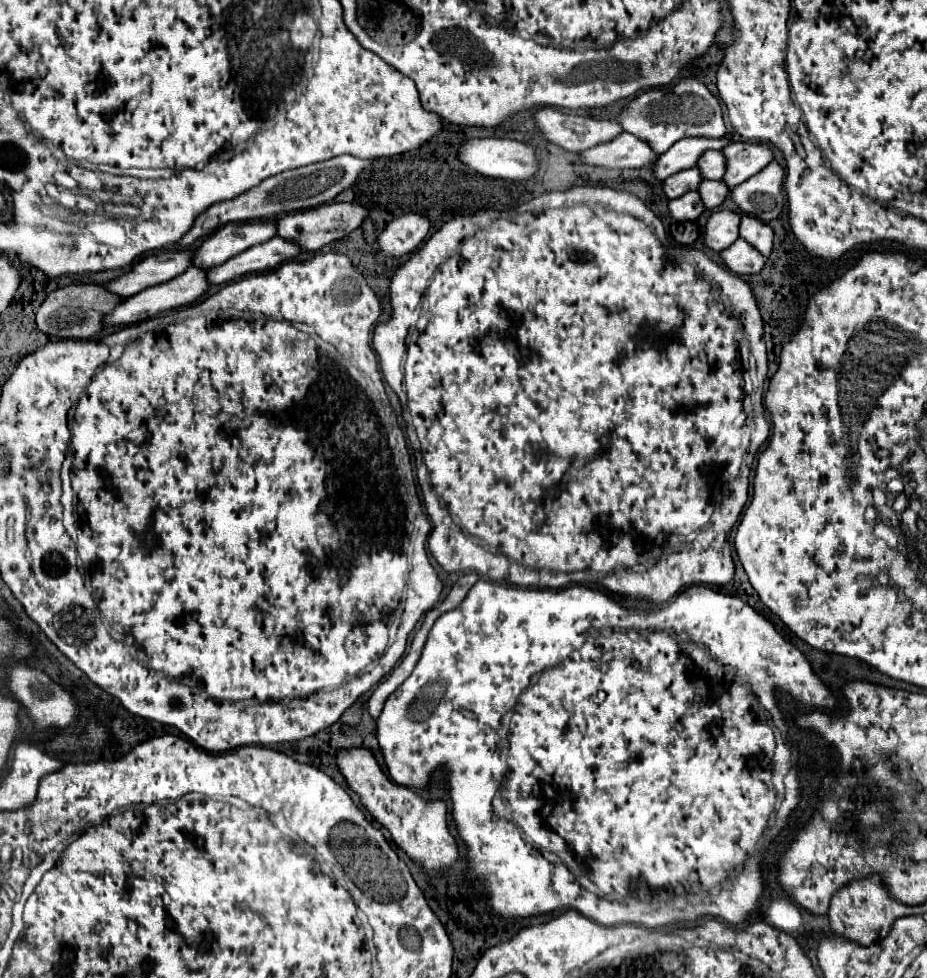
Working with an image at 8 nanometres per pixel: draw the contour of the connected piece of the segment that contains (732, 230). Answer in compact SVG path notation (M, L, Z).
M718 210L710 216L704 232L704 242L708 248L722 252L738 238L740 214L734 210Z

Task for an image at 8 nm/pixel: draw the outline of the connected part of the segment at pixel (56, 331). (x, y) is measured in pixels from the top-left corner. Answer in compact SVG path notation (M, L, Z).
M70 284L60 290L54 290L46 296L44 304L36 312L36 324L42 332L56 336L56 338L74 338L74 340L88 340L104 330L102 316L112 312L124 298L116 298L116 294L108 292L100 284Z

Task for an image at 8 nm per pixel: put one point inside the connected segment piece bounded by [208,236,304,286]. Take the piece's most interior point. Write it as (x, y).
(262, 257)

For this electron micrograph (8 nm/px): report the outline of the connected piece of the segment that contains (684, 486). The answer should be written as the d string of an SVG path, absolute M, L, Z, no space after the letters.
M597 184L596 186L574 186L564 192L544 193L538 198L534 198L532 202L518 206L516 210L507 210L507 212L480 210L472 216L456 216L456 218L448 220L436 234L432 234L430 240L420 250L416 250L404 264L400 264L396 268L396 272L390 278L392 314L386 322L376 324L372 346L380 358L384 380L400 398L402 417L406 424L406 437L409 439L409 446L415 461L416 478L420 490L422 490L422 500L424 500L426 512L432 522L428 550L446 572L476 572L494 582L504 582L510 574L508 568L504 568L504 564L508 564L508 560L512 560L526 568L526 586L532 586L532 588L564 588L570 584L584 584L584 586L594 586L594 588L606 588L608 592L622 596L622 598L648 600L652 604L662 604L662 602L670 600L680 588L690 586L690 584L722 586L734 578L734 562L732 562L732 550L730 550L728 538L730 538L732 526L736 524L736 520L748 500L750 468L754 462L754 454L764 444L771 429L771 423L766 418L763 404L764 376L768 372L768 350L762 340L764 322L762 322L756 298L750 290L750 284L746 280L742 280L740 276L732 274L730 270L726 270L721 264L712 262L704 252L688 249L688 258L684 258L682 256L684 248L678 244L672 244L662 220L642 200L638 204L638 196L634 196L626 190L612 190L605 185Z

